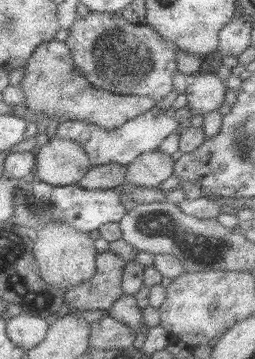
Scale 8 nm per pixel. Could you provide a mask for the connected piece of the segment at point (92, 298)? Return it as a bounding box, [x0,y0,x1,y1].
[64,252,124,311]

